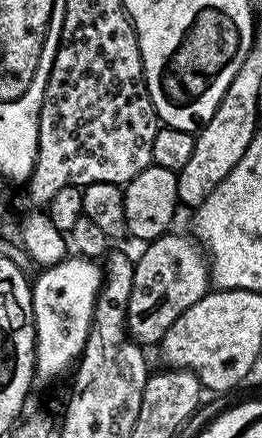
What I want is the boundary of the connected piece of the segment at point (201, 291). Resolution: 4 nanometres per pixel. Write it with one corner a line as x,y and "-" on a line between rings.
169,231
147,242
134,261
134,287
128,304
128,333
141,347
159,346
174,319
194,307
210,289
210,265
195,236

